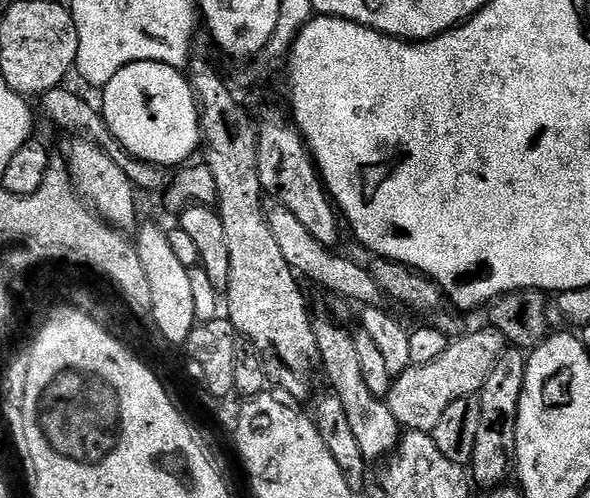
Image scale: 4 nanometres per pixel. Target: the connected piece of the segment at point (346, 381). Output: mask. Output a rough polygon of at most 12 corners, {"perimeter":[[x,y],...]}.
{"perimeter":[[330,317],[312,329],[333,395],[364,459],[389,457],[402,429],[370,393],[353,333]]}

